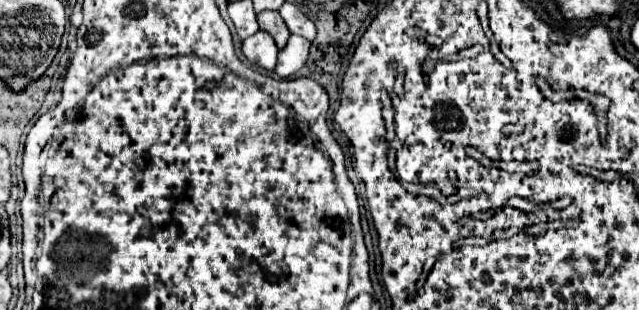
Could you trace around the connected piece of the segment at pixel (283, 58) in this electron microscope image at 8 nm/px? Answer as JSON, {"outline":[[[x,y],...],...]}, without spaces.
{"outline":[[[291,35],[285,49],[279,51],[275,73],[279,77],[289,77],[289,75],[297,73],[307,61],[309,47],[311,47],[311,43],[307,39],[301,39],[299,35]]]}

